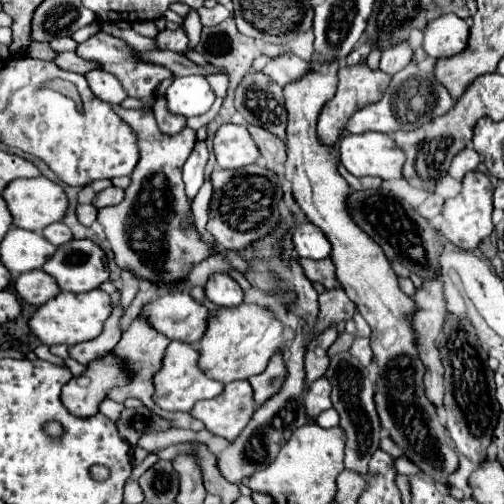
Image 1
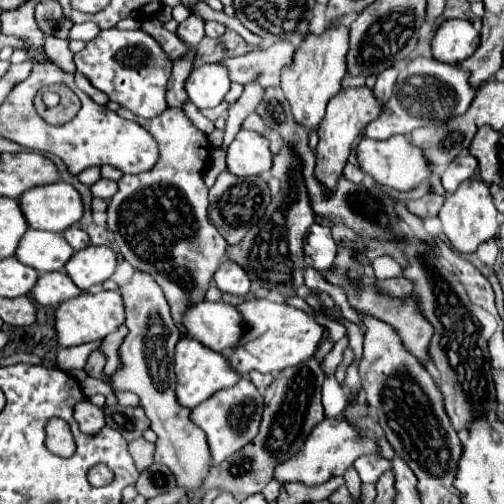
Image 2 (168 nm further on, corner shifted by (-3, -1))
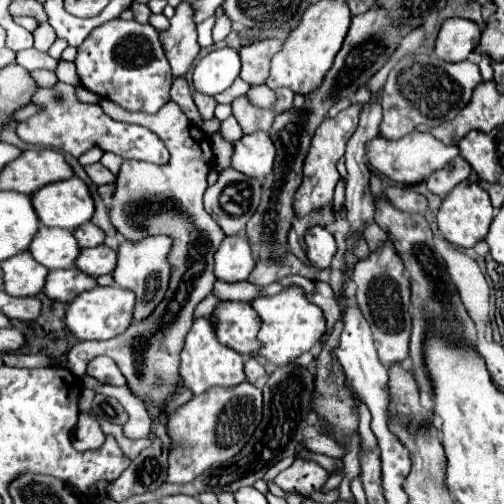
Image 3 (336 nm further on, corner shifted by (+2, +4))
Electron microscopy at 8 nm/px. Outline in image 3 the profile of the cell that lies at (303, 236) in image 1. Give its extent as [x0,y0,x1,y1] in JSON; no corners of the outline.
[304,226,336,268]

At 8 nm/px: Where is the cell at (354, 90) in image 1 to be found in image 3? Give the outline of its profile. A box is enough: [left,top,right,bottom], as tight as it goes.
[294,104,362,218]

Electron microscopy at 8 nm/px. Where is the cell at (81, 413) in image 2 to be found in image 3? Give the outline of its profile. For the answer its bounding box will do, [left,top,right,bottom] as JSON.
[74,412,104,450]

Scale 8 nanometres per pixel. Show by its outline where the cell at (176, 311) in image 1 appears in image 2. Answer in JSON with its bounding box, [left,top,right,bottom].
[183,301,245,351]

